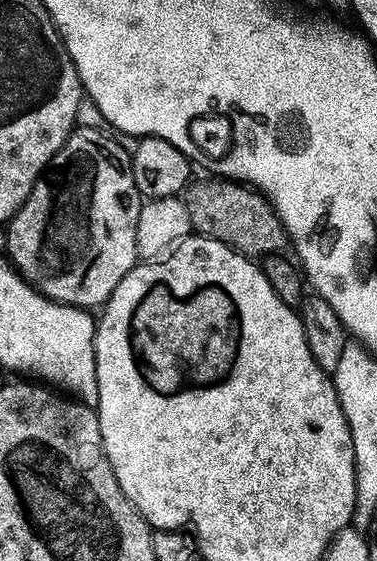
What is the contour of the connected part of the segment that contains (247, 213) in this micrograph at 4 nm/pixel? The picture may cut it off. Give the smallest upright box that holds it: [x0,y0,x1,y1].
[184,177,288,260]

